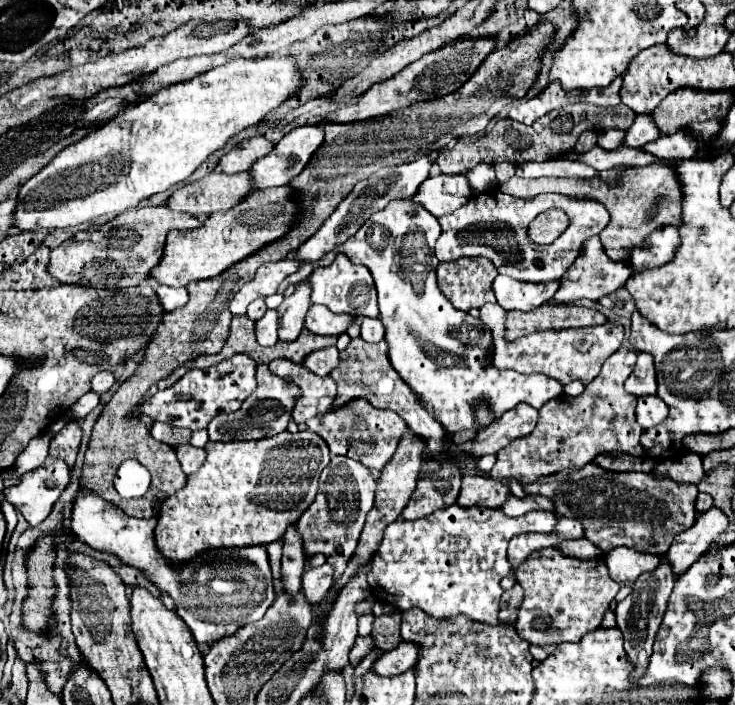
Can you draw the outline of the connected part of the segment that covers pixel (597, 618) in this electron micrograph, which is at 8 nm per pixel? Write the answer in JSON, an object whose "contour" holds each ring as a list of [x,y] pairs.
{"contour":[[[556,549],[534,551],[520,567],[516,579],[524,589],[524,601],[514,627],[522,639],[538,647],[578,641],[584,633],[600,627],[604,611],[620,591],[620,583],[610,579],[602,559],[578,561],[560,555]]]}

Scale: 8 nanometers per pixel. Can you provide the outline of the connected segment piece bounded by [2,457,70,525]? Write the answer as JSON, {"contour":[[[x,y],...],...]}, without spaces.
{"contour":[[[48,457],[42,467],[26,473],[18,485],[6,487],[2,493],[30,525],[38,525],[52,511],[52,505],[68,485],[68,479],[68,465]]]}

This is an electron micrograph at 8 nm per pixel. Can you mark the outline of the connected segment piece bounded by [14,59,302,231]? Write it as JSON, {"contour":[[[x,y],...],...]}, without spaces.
{"contour":[[[238,59],[196,75],[196,79],[164,87],[156,95],[128,107],[100,129],[62,149],[46,167],[30,177],[18,191],[14,227],[20,231],[64,229],[90,223],[102,215],[118,215],[136,207],[142,199],[162,193],[188,179],[194,169],[238,131],[260,123],[272,109],[292,97],[302,83],[302,73],[292,59]]]}

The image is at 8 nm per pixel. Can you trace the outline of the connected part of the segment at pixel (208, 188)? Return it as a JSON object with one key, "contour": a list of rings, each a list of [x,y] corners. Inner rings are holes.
{"contour":[[[212,171],[200,181],[186,183],[184,187],[176,189],[168,197],[166,207],[170,211],[184,211],[204,219],[210,213],[226,211],[228,207],[236,205],[244,195],[248,195],[248,191],[252,191],[248,173],[224,175]]]}

